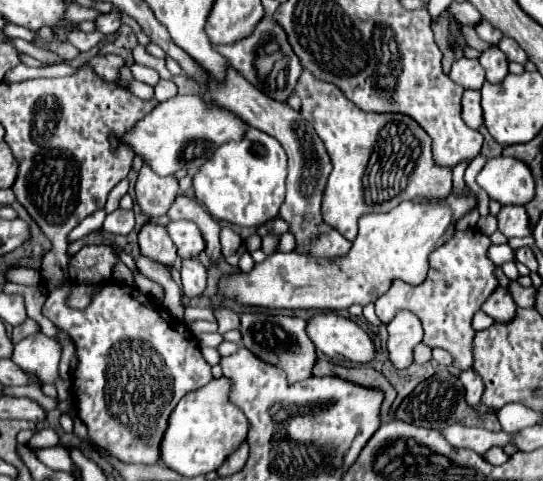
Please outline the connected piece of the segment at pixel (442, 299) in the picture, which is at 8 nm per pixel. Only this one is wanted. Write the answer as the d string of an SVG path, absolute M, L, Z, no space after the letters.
M478 229L456 231L452 239L432 253L430 271L424 283L408 285L394 279L390 289L376 301L376 315L388 323L400 309L414 311L424 325L424 343L446 349L454 357L454 367L458 371L468 371L472 367L472 317L498 285L494 277L494 263L486 257L488 247L490 239Z

